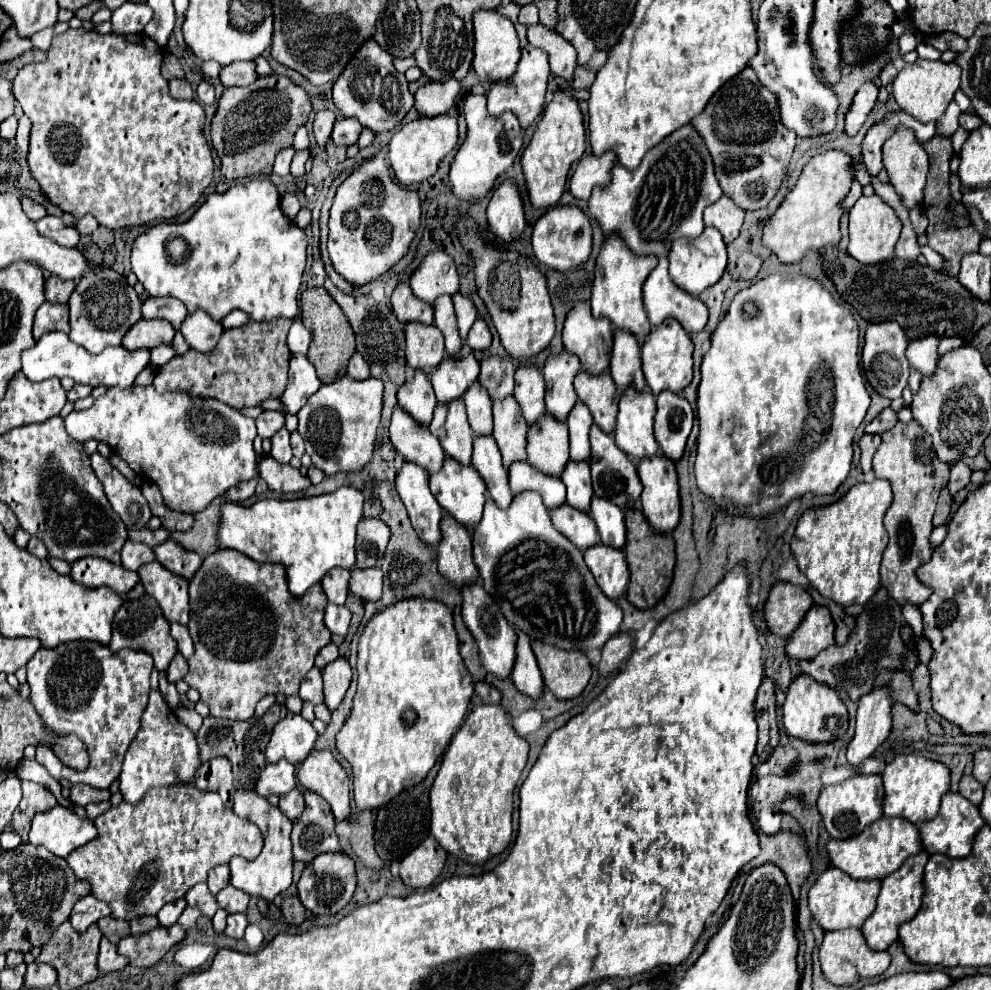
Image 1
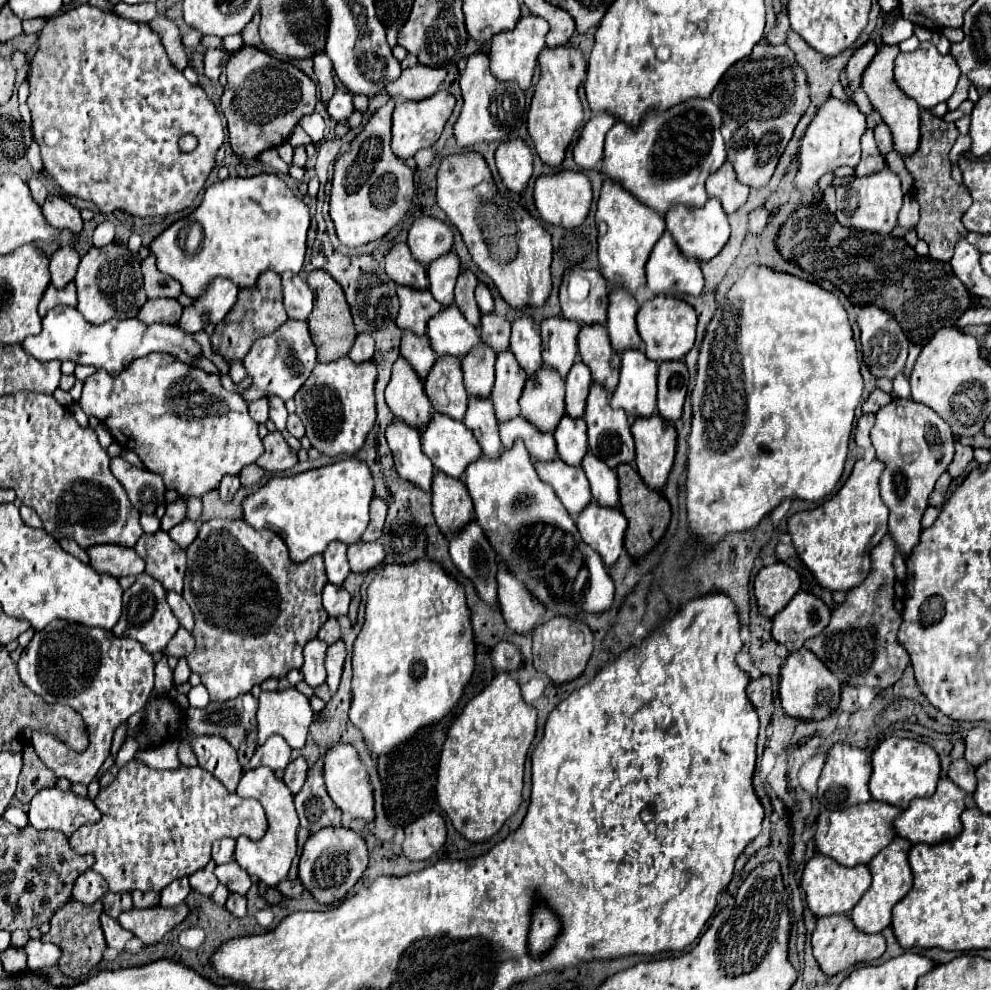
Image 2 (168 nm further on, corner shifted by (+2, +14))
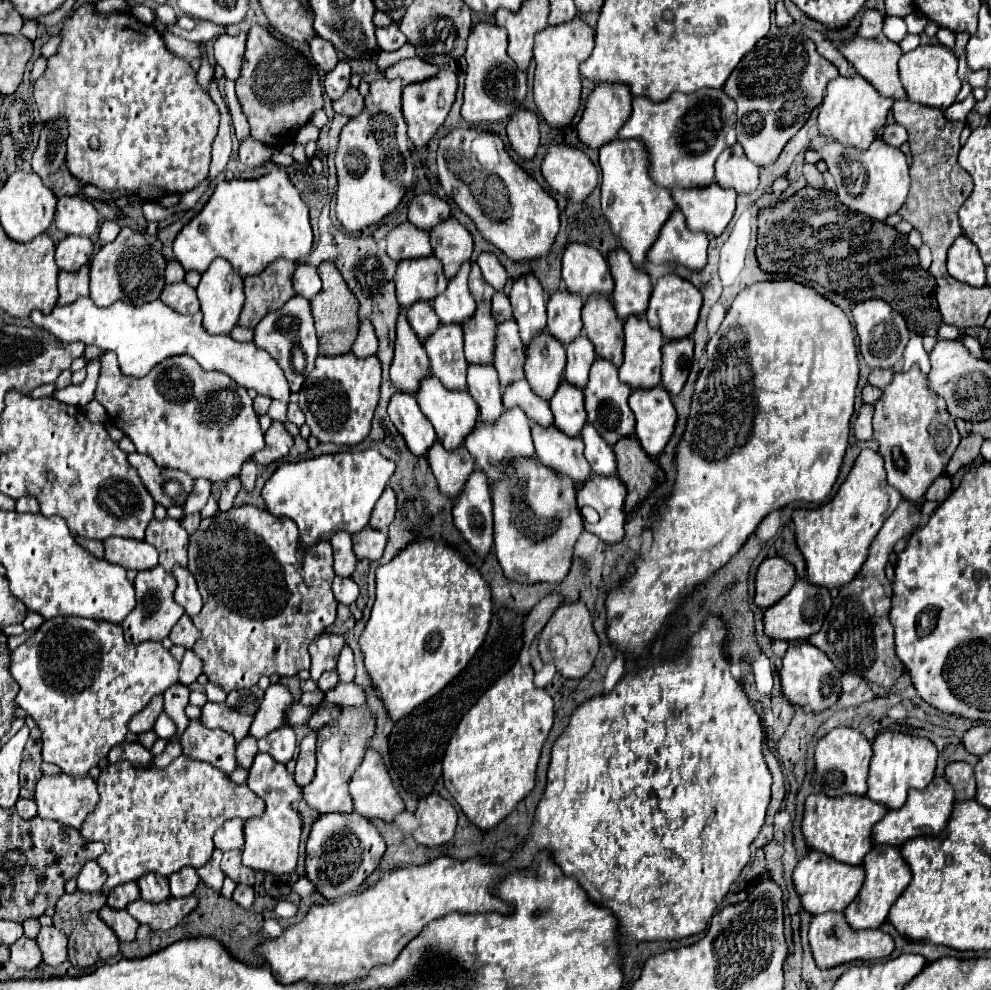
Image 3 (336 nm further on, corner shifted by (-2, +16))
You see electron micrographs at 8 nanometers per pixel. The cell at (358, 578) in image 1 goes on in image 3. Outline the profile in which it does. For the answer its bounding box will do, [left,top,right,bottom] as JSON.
[353,528,387,562]

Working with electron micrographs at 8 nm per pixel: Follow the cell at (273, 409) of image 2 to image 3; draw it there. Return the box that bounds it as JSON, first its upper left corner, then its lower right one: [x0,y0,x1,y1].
[31,298,289,404]

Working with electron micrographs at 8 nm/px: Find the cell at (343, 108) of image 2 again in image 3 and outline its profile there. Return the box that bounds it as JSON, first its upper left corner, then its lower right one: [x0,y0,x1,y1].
[325,62,351,100]

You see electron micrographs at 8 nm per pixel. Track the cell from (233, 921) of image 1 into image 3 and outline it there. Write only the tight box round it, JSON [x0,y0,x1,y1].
[233,884,253,908]

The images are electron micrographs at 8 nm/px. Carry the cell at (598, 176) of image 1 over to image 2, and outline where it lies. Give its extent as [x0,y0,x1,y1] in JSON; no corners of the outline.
[573,112,615,170]

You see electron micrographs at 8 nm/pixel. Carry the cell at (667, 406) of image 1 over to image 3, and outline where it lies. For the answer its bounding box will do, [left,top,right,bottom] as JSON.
[661,340,693,396]

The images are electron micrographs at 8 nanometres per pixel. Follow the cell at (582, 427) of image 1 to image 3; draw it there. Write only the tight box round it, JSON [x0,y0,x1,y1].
[565,336,595,390]

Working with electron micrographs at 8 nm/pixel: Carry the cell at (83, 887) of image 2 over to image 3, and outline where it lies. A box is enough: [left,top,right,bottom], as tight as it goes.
[77,862,107,894]

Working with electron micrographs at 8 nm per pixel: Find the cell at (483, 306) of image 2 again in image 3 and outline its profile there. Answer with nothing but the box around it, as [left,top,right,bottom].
[477,254,507,292]

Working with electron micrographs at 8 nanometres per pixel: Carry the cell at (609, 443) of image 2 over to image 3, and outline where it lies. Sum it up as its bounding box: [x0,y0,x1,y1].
[583,358,635,446]

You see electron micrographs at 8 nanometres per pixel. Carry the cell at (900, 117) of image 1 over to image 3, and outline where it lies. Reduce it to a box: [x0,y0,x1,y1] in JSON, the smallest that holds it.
[881,124,907,148]

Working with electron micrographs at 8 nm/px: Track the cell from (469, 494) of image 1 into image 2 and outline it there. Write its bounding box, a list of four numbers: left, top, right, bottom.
[421,412,481,478]

